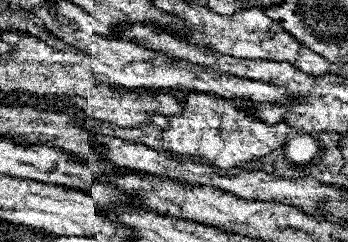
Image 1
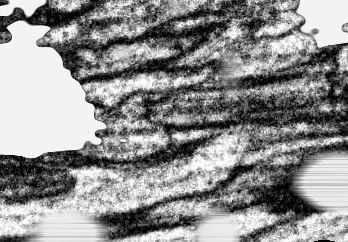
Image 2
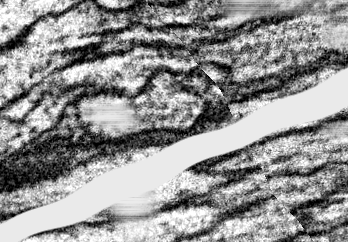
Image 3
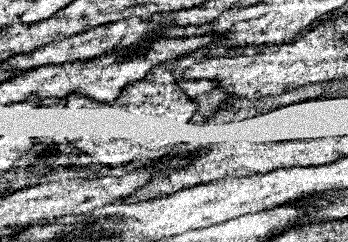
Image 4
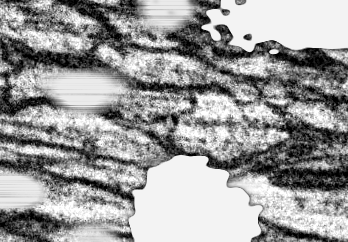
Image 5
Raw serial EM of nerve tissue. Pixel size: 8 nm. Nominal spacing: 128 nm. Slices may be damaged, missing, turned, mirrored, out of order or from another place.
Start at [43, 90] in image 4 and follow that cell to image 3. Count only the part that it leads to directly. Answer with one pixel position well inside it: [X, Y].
[128, 72]

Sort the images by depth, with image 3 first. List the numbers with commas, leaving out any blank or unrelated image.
3, 4, 1, 5, 2

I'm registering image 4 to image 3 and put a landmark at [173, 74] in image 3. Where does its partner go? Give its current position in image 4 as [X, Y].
[171, 63]

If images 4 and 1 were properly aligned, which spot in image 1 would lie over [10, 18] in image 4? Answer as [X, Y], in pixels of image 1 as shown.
[338, 34]

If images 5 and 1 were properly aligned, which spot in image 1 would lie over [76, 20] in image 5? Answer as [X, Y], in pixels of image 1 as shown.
[75, 11]

